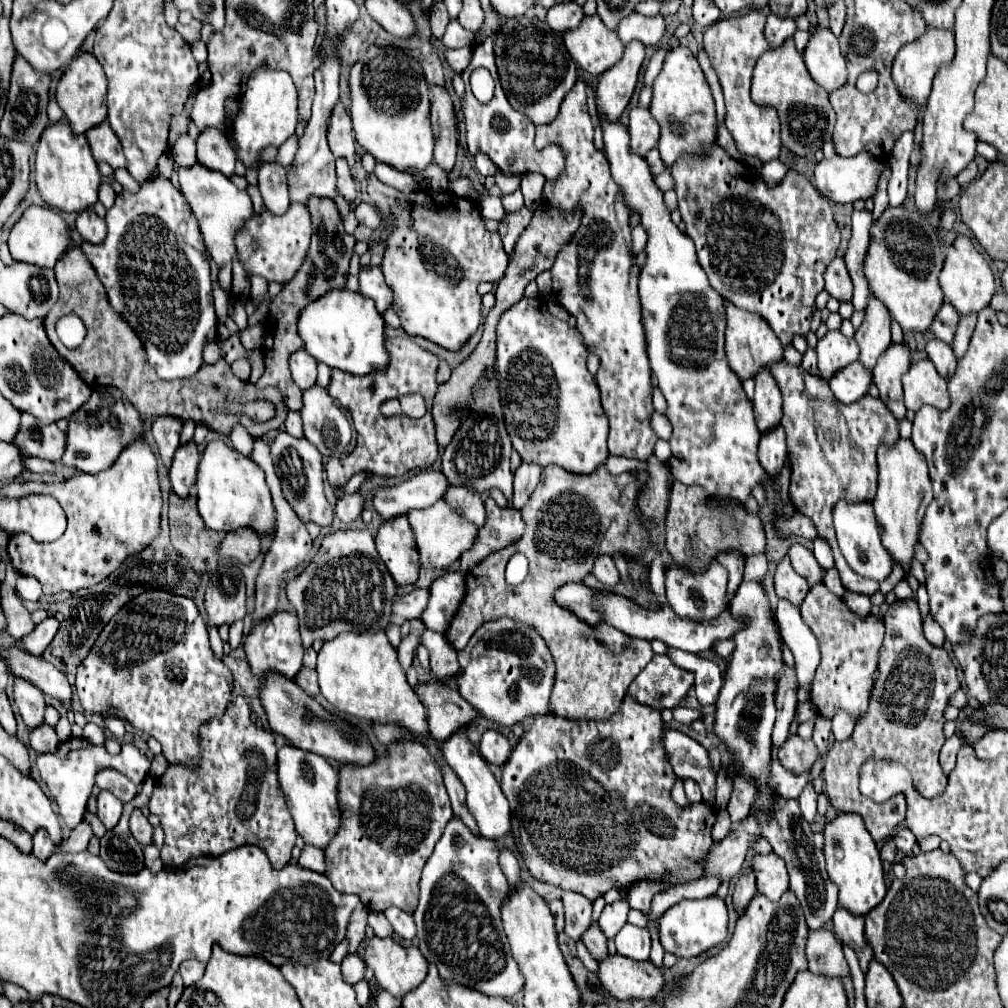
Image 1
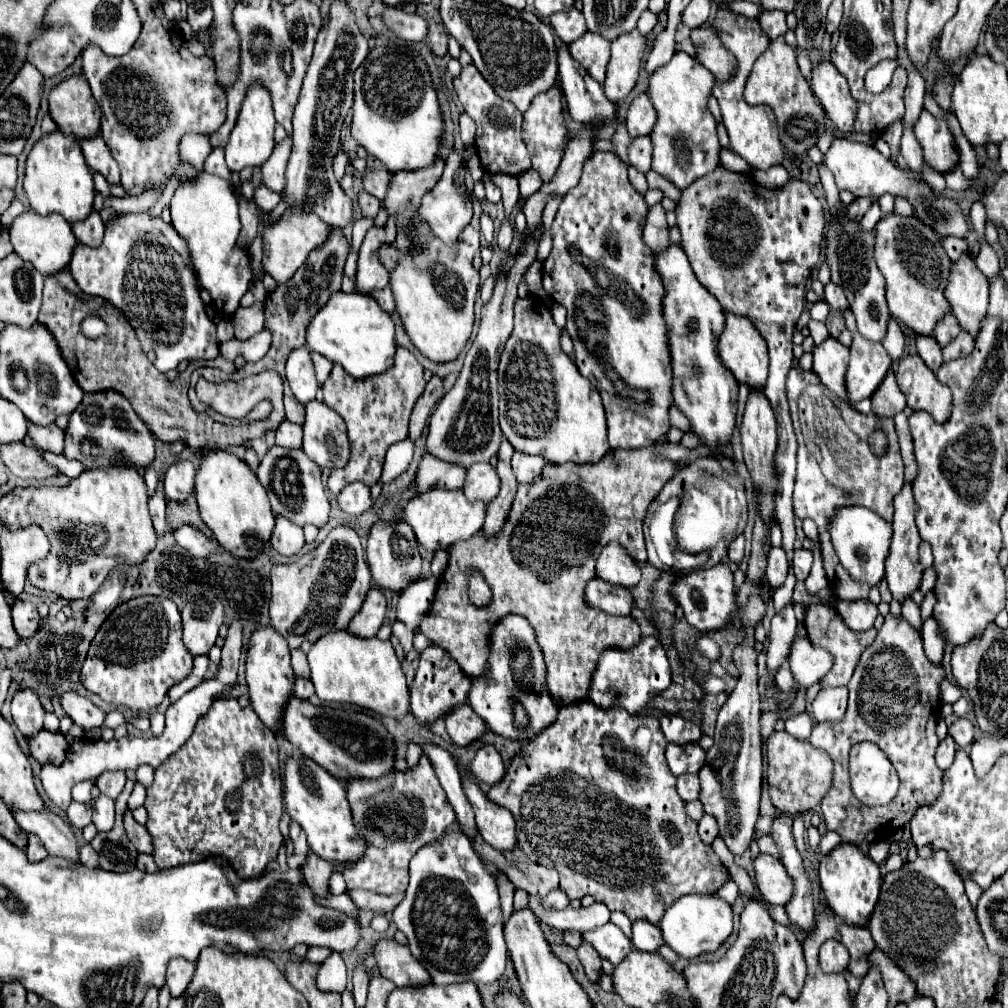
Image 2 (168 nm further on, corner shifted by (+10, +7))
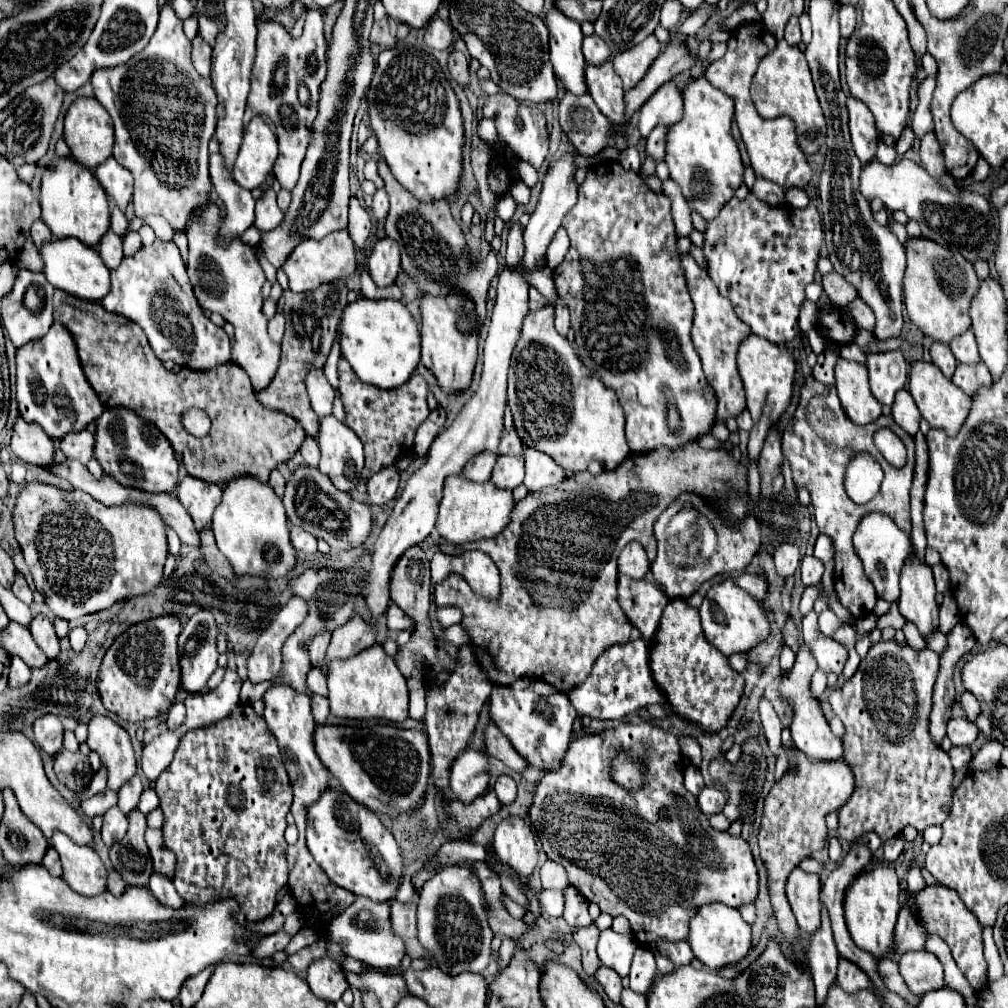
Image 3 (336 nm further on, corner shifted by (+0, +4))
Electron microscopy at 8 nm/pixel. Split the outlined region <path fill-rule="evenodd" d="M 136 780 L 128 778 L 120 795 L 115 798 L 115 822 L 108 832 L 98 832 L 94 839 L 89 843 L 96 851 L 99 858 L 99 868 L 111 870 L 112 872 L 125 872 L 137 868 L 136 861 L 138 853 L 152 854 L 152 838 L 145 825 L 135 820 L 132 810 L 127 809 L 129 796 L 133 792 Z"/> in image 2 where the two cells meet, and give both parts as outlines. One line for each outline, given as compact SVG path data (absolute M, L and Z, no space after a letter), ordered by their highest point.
M128 778L120 795L115 798L115 822L108 832L98 832L89 843L99 858L99 868L125 872L137 868L138 850L131 844L123 826L123 816L136 780Z
M126 809L123 816L123 826L130 840L139 853L152 854L152 838L145 825L135 820L132 810Z

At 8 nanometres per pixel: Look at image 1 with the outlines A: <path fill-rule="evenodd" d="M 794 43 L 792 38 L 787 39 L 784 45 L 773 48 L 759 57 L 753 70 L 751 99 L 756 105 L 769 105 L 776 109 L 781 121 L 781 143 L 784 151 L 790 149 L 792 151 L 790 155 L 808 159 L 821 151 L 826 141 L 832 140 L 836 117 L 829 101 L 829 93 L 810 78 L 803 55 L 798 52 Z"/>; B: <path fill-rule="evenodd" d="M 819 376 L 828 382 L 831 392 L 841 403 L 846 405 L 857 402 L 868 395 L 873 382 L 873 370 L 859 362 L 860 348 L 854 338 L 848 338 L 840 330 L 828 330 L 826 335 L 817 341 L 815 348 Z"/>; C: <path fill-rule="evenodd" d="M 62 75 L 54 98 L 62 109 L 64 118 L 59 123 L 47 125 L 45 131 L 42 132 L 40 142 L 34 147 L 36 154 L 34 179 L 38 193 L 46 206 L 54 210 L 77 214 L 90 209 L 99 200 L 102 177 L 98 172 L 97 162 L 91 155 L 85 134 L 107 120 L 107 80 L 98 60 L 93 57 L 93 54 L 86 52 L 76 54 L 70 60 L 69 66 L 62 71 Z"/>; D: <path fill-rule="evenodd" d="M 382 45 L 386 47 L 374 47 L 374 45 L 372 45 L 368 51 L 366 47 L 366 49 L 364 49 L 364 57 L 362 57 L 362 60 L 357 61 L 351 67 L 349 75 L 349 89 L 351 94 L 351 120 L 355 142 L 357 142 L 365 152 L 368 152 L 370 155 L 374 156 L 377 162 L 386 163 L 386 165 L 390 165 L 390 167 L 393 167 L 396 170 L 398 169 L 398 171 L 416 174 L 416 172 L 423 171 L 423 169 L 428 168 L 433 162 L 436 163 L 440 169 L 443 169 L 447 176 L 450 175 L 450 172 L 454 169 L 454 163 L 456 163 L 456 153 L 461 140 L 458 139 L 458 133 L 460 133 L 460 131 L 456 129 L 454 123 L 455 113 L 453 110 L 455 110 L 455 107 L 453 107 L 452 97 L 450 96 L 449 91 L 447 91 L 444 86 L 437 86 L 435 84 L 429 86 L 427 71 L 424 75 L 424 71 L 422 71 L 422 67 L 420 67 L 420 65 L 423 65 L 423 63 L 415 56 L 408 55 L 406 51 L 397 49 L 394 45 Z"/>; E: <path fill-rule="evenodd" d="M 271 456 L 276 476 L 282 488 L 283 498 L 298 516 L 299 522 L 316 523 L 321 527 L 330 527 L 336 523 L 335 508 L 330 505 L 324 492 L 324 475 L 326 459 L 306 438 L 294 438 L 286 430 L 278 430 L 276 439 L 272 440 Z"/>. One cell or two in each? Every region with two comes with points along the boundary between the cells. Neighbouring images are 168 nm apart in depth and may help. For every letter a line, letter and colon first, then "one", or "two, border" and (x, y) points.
A: one
B: two, border (858, 362), (850, 363), (827, 381)
C: two, border (63, 119), (68, 123), (69, 128), (73, 132), (84, 134)
D: two, border (429, 86), (431, 101), (429, 121), (433, 134), (433, 161)
E: one

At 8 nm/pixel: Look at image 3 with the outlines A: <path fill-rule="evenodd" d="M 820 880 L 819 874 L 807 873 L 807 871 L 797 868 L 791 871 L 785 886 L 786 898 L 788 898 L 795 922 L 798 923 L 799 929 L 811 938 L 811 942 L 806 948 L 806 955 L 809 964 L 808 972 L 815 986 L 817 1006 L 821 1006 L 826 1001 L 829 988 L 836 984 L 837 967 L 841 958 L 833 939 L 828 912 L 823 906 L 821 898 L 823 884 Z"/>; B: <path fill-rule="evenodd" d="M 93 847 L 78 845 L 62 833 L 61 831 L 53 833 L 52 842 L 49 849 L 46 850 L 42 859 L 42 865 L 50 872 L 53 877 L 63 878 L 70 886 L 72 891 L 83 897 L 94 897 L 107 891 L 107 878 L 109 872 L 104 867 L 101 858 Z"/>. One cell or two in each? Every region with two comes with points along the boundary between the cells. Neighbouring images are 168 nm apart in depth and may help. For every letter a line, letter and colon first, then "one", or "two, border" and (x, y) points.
A: two, border (824, 907), (820, 914), (820, 925), (809, 936)
B: two, border (50, 845), (59, 856), (62, 877)

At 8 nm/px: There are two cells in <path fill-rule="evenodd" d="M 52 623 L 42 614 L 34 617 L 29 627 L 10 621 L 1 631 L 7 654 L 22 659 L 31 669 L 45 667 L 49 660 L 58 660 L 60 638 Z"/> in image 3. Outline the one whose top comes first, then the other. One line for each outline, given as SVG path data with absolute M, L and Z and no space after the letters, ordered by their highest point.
M39 614L33 618L29 629L32 632L35 643L48 656L48 660L58 660L61 653L60 638L56 635L57 633L52 623L48 617Z
M10 621L1 633L1 642L9 656L22 659L31 669L42 668L48 664L48 656L35 643L29 627L25 627L19 622Z

